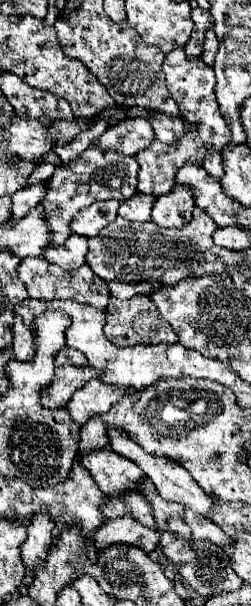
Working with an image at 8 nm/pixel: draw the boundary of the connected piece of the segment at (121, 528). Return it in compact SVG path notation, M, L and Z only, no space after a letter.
M106 520L104 528L100 530L92 534L92 542L98 554L120 542L128 546L138 546L150 554L160 540L160 532L156 532L156 528L146 528L136 520Z

